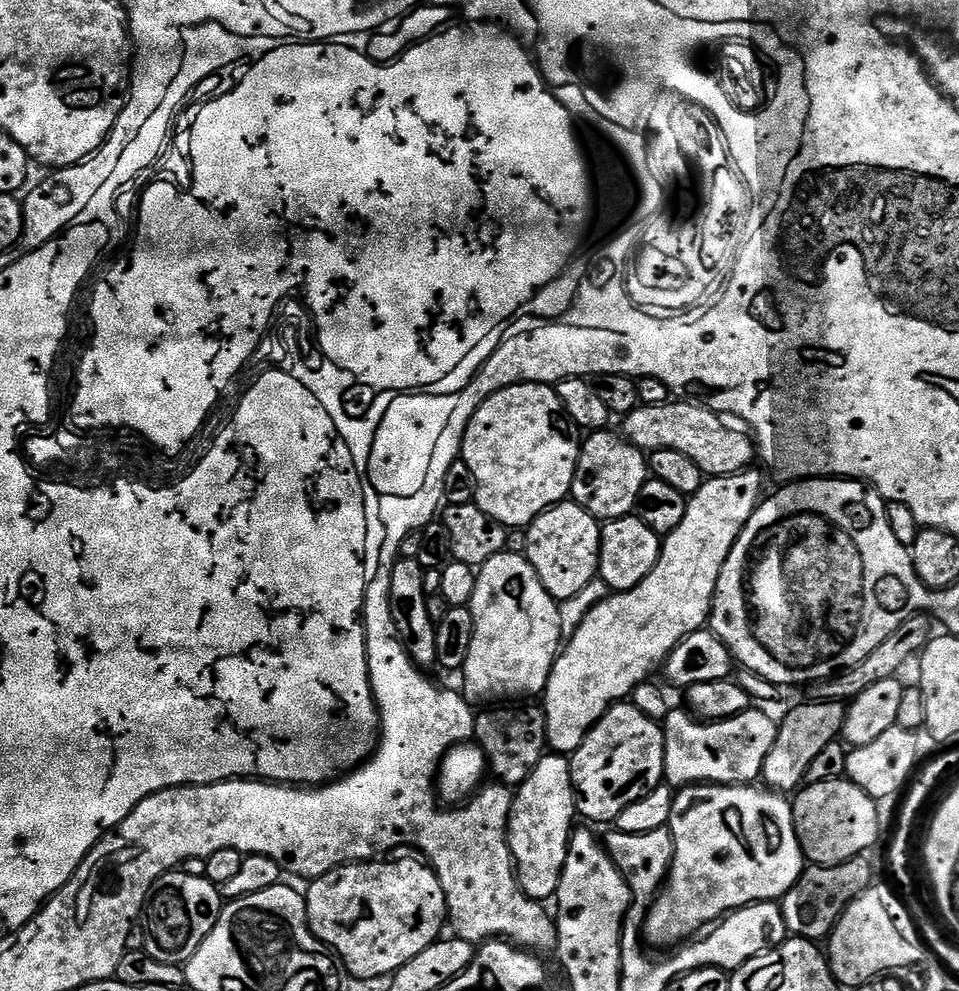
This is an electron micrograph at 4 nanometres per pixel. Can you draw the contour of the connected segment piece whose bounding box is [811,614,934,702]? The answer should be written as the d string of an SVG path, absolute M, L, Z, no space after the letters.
M917 614L912 616L906 622L902 622L902 626L898 626L898 630L894 630L894 634L890 634L890 638L886 638L886 642L882 642L882 646L878 646L878 650L874 650L874 654L870 654L870 658L858 662L858 666L854 666L850 670L829 675L827 678L813 683L811 688L813 694L816 695L813 697L820 702L848 702L862 690L874 686L874 682L882 682L891 676L899 677L900 671L911 660L913 663L919 657L933 635L934 621L931 615Z

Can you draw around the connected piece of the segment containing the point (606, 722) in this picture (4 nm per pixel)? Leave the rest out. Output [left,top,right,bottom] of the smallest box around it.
[571,702,664,822]

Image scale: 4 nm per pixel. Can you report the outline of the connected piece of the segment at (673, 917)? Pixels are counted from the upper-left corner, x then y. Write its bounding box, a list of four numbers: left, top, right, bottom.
[642,783,806,949]

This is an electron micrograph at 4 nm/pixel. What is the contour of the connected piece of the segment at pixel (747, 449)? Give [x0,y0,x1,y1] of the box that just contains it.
[622,402,758,477]

